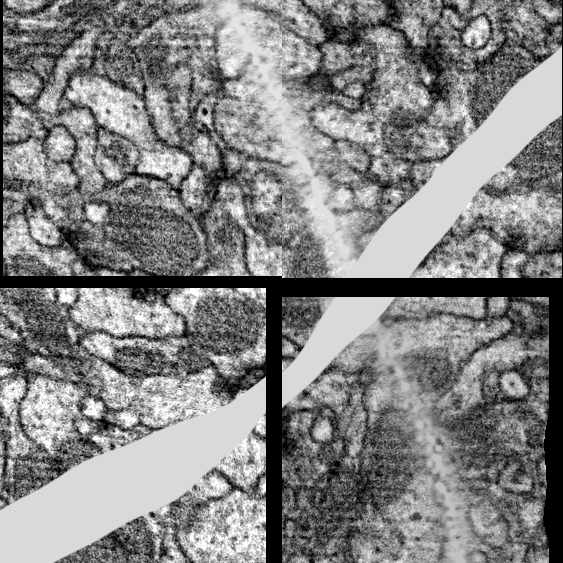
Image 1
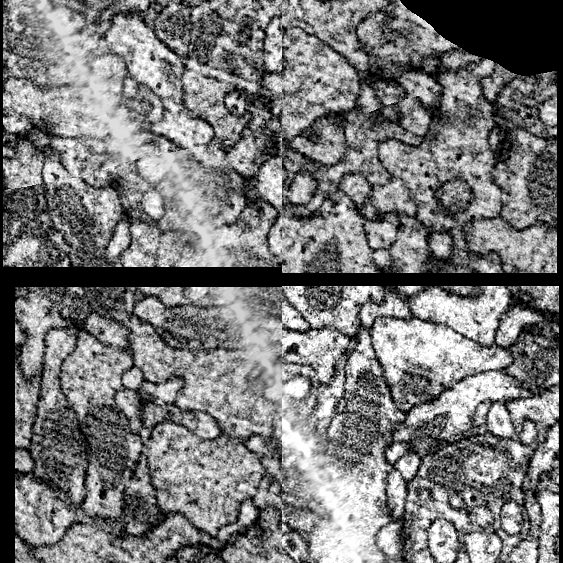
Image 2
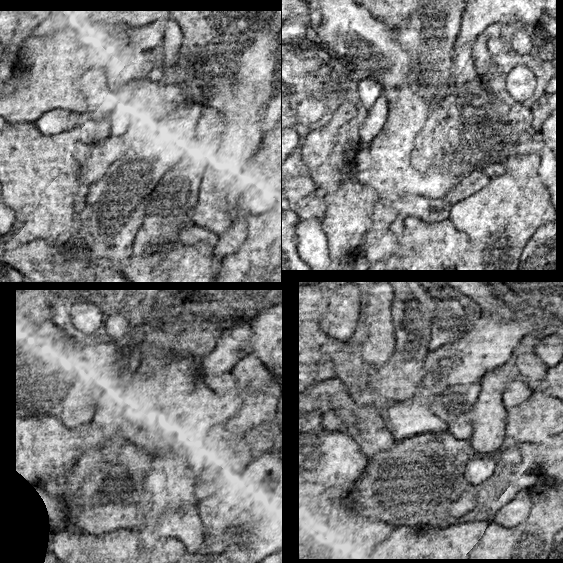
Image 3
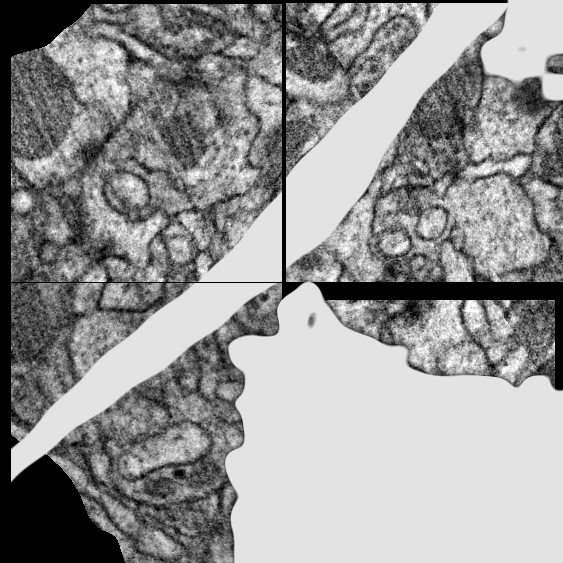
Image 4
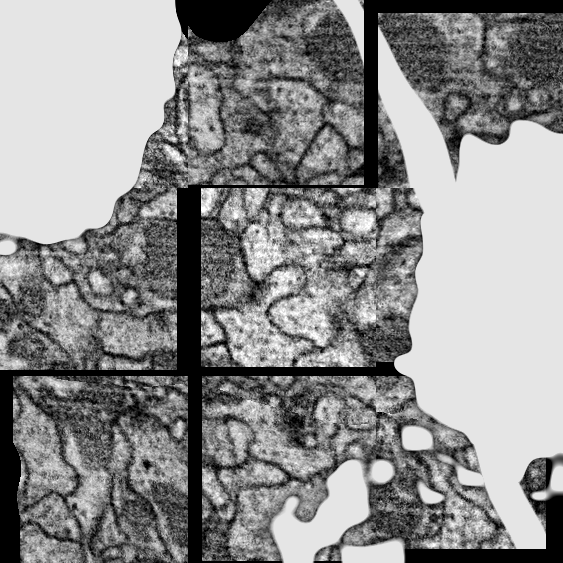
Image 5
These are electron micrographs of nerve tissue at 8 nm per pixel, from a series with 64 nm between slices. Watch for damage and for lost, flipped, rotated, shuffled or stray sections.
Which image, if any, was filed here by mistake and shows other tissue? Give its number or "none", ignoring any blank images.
none

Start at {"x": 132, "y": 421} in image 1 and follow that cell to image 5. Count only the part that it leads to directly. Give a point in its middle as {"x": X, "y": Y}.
{"x": 241, "y": 435}

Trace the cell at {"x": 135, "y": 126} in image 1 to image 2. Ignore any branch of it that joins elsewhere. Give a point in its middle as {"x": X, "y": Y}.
{"x": 150, "y": 62}

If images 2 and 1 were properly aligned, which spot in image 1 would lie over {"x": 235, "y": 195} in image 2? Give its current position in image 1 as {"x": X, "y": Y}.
{"x": 203, "y": 234}

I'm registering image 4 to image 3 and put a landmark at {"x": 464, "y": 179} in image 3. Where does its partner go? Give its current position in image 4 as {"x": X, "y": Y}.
{"x": 464, "y": 86}

